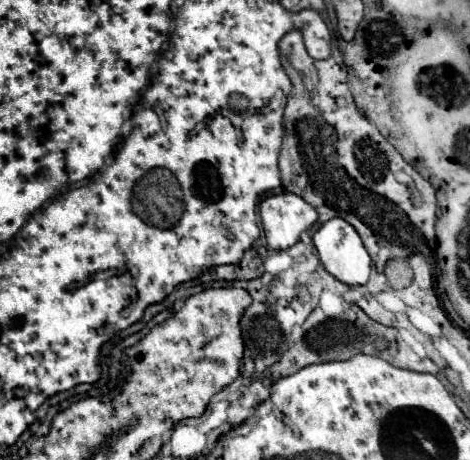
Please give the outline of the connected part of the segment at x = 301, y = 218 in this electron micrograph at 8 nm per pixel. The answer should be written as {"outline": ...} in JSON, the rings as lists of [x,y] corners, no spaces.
{"outline":[[[295,193],[265,197],[259,203],[259,215],[267,245],[275,251],[295,245],[301,233],[317,221],[317,211]]]}

